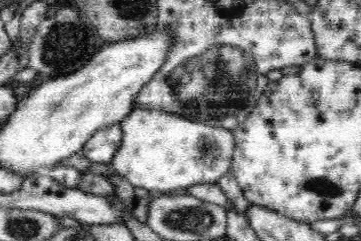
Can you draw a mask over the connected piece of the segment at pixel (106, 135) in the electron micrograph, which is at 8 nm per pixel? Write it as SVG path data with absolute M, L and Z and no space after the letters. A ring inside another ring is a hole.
M120 125L107 127L106 130L100 130L95 137L87 143L84 150L84 156L94 163L110 165L117 149L122 145L122 129Z

